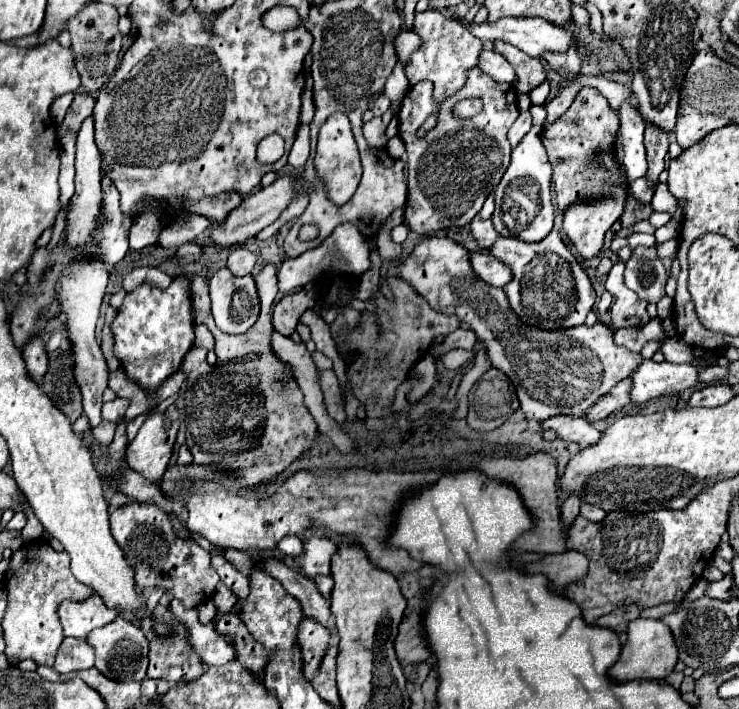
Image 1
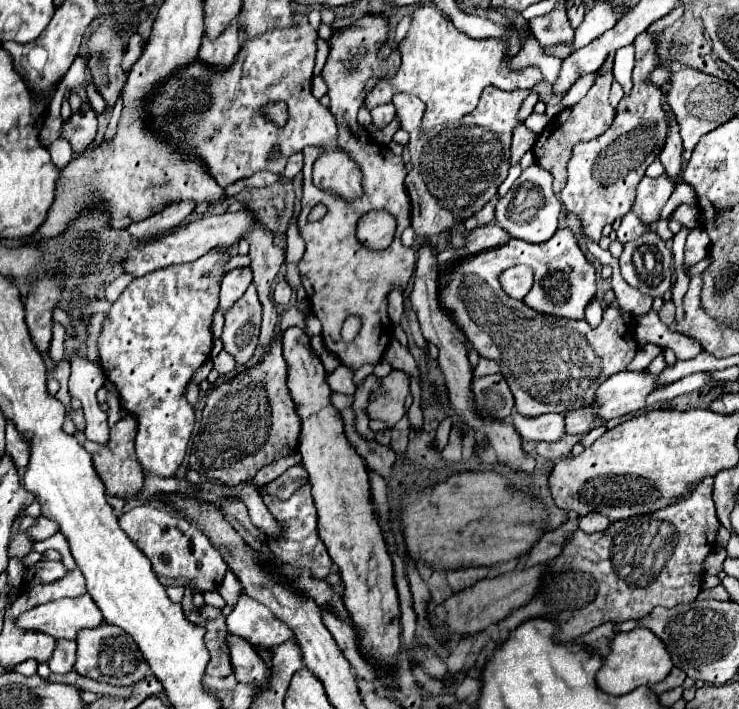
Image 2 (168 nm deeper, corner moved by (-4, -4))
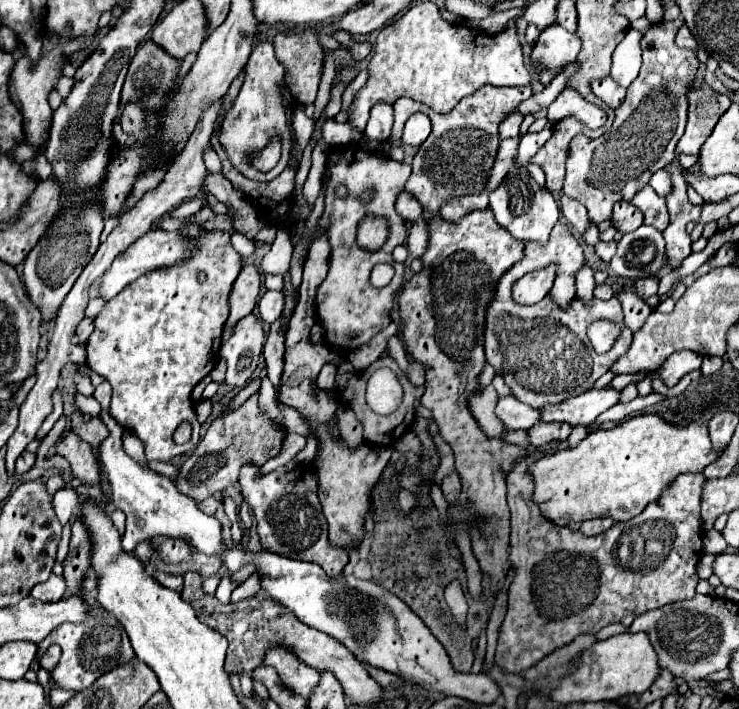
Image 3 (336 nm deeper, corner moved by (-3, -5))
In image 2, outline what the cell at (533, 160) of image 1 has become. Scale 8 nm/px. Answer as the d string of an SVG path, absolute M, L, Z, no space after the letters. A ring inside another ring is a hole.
M532 163L528 169L522 171L522 175L514 181L510 191L498 199L496 203L496 223L508 231L510 237L522 239L528 243L544 243L548 241L556 227L558 227L558 215L560 215L560 201L552 191L554 177L544 171L538 163Z

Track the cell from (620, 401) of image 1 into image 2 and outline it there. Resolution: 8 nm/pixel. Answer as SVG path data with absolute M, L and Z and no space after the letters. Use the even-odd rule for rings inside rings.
M574 409L572 413L564 415L566 417L566 433L568 435L582 435L588 433L596 421L600 421L600 417L596 417L596 413L592 413L592 409Z

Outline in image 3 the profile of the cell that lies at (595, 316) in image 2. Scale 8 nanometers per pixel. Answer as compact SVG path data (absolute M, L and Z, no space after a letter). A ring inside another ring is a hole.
M583 262L583 266L579 268L579 274L577 274L577 296L583 300L583 302L591 302L593 300L593 288L595 288L595 282L593 282L593 270L587 262Z

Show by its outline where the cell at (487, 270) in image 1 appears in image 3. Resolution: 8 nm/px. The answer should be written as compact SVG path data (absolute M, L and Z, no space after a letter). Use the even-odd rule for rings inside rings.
M555 266L529 272L513 286L513 298L519 304L537 304L549 294L553 282L555 282Z

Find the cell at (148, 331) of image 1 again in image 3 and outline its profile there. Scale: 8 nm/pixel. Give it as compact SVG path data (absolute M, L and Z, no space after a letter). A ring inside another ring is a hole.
M185 224L179 228L187 240L195 238L199 230L203 230L203 246L199 246L199 252L195 250L195 254L189 254L189 258L177 266L151 270L127 284L127 288L111 298L97 314L93 320L95 332L85 344L87 366L101 374L113 388L109 408L111 416L143 440L147 460L167 462L173 456L195 448L199 442L199 422L191 402L191 392L195 384L199 384L219 362L221 332L229 314L229 292L241 270L241 256L233 250L229 232L205 230L199 224ZM201 272L207 276L203 282L197 278ZM183 422L191 424L193 434L187 444L179 446L173 442L173 432Z

